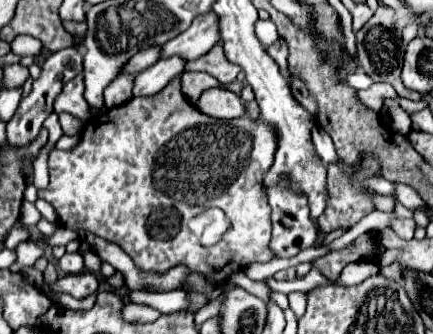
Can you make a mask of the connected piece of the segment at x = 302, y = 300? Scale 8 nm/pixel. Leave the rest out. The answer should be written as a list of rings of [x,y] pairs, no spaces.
[[[291,292],[289,294],[289,308],[295,312],[297,318],[303,316],[305,304],[307,304],[307,294],[305,292]]]

